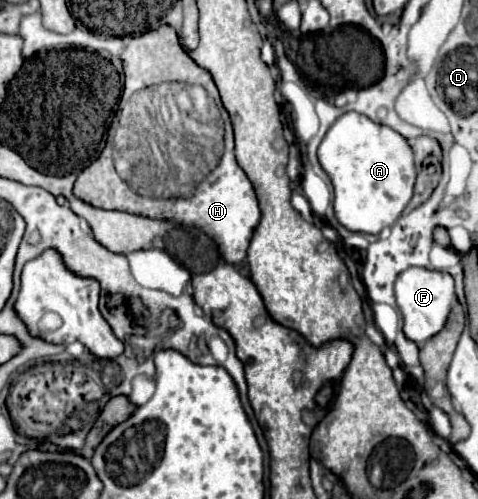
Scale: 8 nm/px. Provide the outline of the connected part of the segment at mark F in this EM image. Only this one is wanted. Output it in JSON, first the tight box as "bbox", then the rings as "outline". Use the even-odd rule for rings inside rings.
{"bbox":[394,267,456,343],"outline":[[[418,267],[406,269],[398,275],[398,281],[394,283],[394,293],[404,319],[404,335],[414,343],[426,343],[430,337],[442,331],[450,313],[450,305],[456,299],[452,275]]]}

